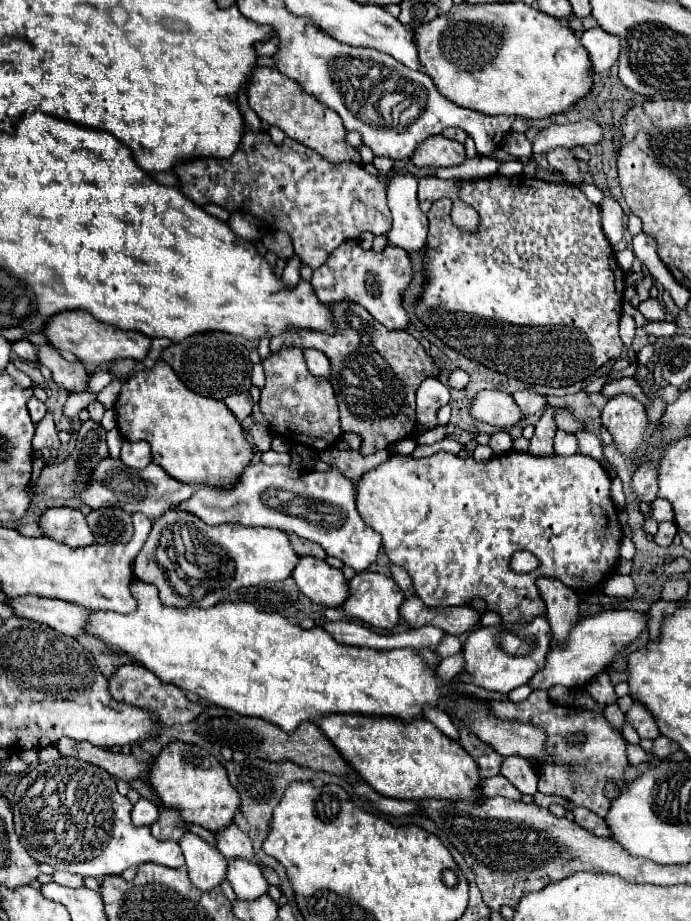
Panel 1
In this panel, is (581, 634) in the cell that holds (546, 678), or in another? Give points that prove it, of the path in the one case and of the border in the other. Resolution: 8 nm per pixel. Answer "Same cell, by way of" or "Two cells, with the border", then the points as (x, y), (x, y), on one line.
Same cell, by way of (576, 663)

